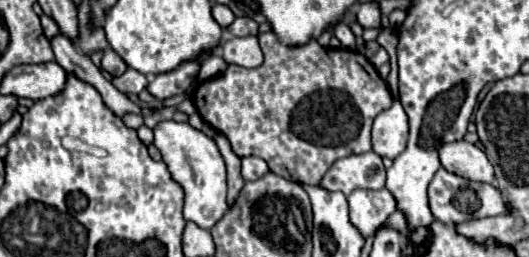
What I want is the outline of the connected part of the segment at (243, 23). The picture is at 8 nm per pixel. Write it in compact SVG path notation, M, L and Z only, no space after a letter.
M238 17L230 27L228 27L230 35L236 37L244 37L244 35L258 35L258 23L250 17Z

